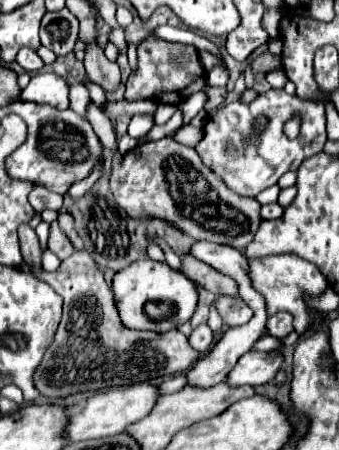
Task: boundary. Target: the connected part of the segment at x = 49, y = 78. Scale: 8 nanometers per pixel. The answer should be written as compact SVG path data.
M53 71L49 73L37 73L31 77L29 85L21 91L23 101L37 101L37 103L49 103L57 109L67 109L67 83Z

